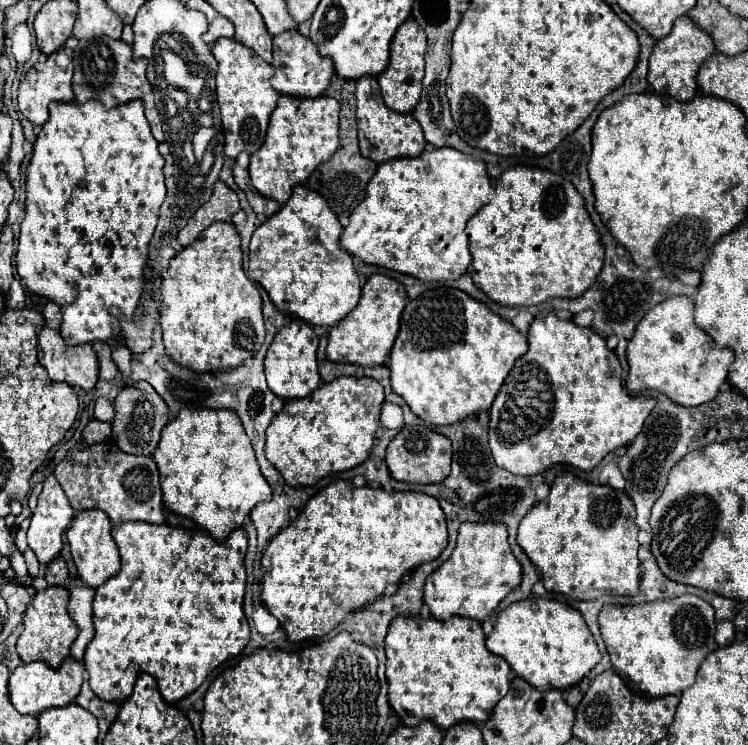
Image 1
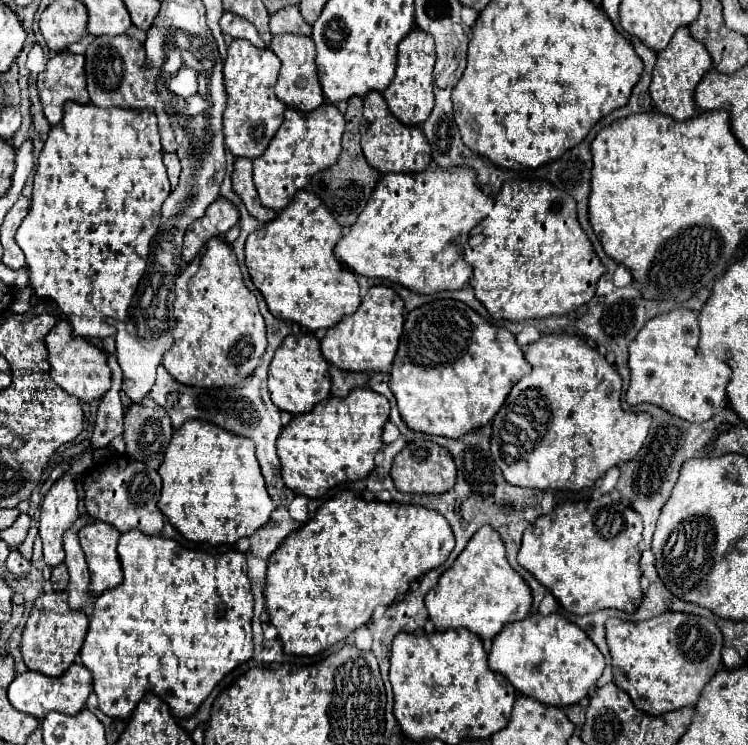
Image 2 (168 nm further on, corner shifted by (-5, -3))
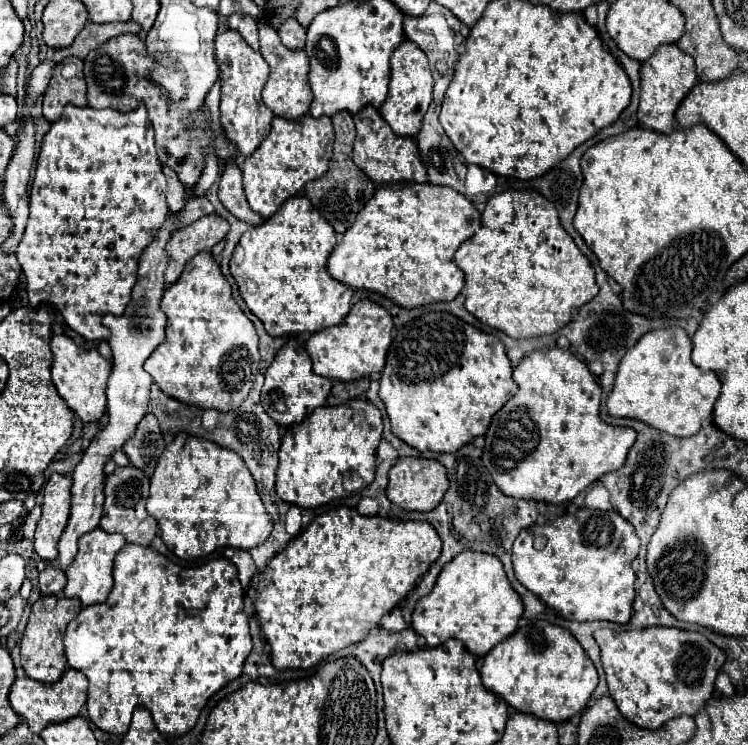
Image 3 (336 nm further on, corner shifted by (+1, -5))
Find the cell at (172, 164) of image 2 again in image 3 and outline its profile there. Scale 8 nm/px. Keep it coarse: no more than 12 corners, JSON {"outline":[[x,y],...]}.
{"outline":[[164,171],[168,179],[170,211],[182,211],[186,191],[174,171]]}

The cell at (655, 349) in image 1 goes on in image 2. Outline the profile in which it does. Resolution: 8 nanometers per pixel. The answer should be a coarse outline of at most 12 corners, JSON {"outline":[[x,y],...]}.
{"outline":[[696,313],[656,315],[630,345],[626,401],[690,423],[732,369],[698,347]]}

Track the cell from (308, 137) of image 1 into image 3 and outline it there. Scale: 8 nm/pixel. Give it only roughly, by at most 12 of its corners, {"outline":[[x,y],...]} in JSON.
{"outline":[[274,117],[242,163],[252,211],[268,219],[332,157],[330,117]]}

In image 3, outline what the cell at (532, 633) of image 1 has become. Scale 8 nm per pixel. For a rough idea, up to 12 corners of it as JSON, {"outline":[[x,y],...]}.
{"outline":[[548,621],[482,659],[486,691],[552,723],[580,713],[598,673]]}

